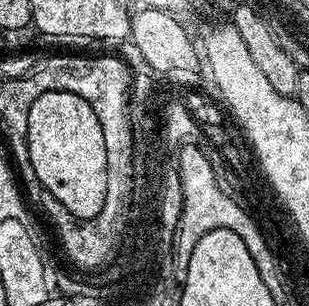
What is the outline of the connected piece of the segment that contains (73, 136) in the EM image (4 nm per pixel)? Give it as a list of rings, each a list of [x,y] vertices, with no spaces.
[[[46,92],[34,100],[28,121],[30,161],[43,189],[56,196],[77,220],[99,219],[106,200],[106,143],[94,108],[70,92]]]

